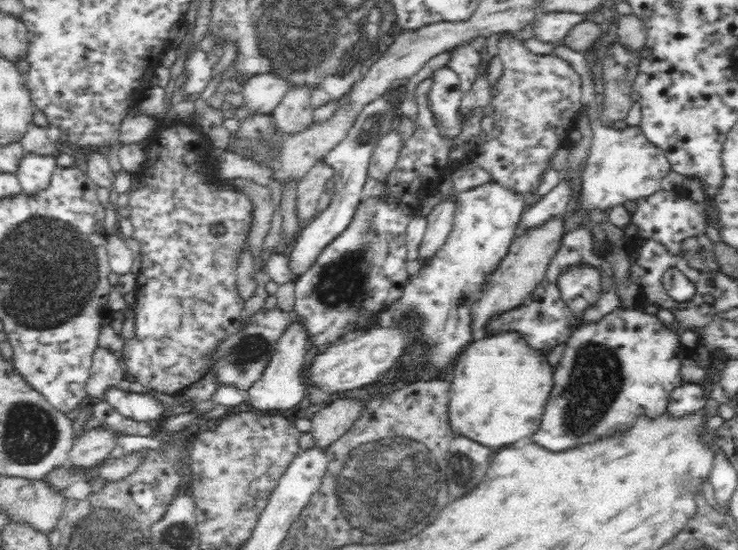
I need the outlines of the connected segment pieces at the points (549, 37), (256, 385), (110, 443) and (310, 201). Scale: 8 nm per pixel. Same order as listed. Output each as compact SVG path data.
M546 12L534 20L534 36L543 42L558 42L576 26L589 19L588 15L577 12Z
M297 321L288 326L288 330L280 336L275 344L273 354L264 367L260 378L247 388L245 407L256 412L290 412L296 408L306 394L306 384L302 382L301 370L307 349L305 332Z
M107 428L85 430L76 438L69 452L69 464L72 467L91 467L104 459L111 458L111 452L117 445L117 434Z
M320 159L311 166L308 174L297 184L296 190L296 214L302 220L308 220L316 214L318 199L324 192L326 183L334 176L334 167Z

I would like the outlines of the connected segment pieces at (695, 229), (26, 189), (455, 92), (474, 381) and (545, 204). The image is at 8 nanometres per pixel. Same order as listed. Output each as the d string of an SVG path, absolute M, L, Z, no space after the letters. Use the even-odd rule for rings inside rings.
M682 193L672 194L668 200L660 200L658 194L636 199L636 210L632 214L631 223L637 228L638 236L643 240L653 240L659 242L668 254L682 254L682 242L692 236L702 236L708 230L708 222L704 218L704 208L695 200L690 200L690 196Z
M26 153L20 160L20 168L16 172L23 192L32 195L46 190L50 186L50 180L56 167L55 155L40 156Z
M444 66L432 71L429 92L430 109L441 122L442 130L453 137L459 133L460 100L466 92L460 86L459 75L452 68Z
M517 330L474 338L474 342L458 354L452 370L449 418L457 435L468 436L493 451L530 440L542 422L546 403L554 388L554 366L546 356L544 349L534 348L526 335Z
M560 181L548 194L540 195L540 198L532 204L525 205L520 213L520 222L516 230L526 232L532 228L544 225L552 218L558 217L566 210L566 205L572 196L572 187L565 181Z

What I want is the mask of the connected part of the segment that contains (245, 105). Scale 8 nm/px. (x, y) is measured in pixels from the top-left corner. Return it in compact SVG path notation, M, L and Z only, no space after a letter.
M254 75L241 85L242 104L234 107L235 120L243 121L254 114L272 113L275 106L282 100L290 83L277 75Z

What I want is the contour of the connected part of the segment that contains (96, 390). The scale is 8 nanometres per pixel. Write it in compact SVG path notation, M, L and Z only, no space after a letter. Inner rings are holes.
M99 346L94 351L90 376L85 382L85 389L90 398L105 398L106 390L118 386L126 373L120 367L118 358L108 348Z

